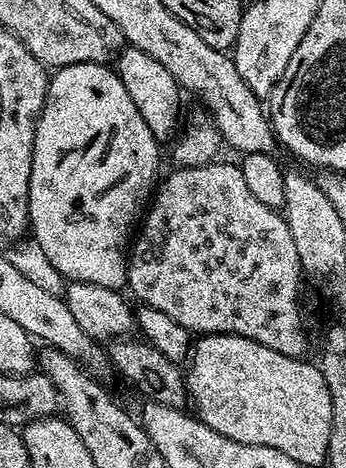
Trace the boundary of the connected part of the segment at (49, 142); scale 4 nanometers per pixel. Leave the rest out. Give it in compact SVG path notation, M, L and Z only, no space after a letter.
M63 64L49 77L46 86L46 101L42 113L38 116L38 124L34 128L34 145L32 146L32 178L28 186L28 210L30 211L29 231L34 232L34 240L42 251L42 256L59 272L66 276L67 281L79 280L92 282L96 286L108 286L121 289L126 284L126 270L128 267L128 249L132 244L132 237L147 211L152 200L152 193L159 179L158 148L160 142L148 130L144 118L140 118L140 110L132 102L128 90L124 90L124 82L120 82L117 71L105 64Z

